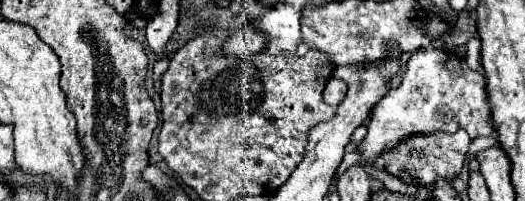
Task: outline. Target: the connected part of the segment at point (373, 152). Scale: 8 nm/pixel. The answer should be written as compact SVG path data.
M430 43L412 53L400 85L390 85L388 93L374 105L368 133L358 151L364 161L374 161L386 147L394 147L394 143L402 137L414 133L454 133L458 129L466 129L470 139L492 135L494 129L490 125L490 107L484 91L486 81L482 73L472 71L464 59L448 57L448 53Z

